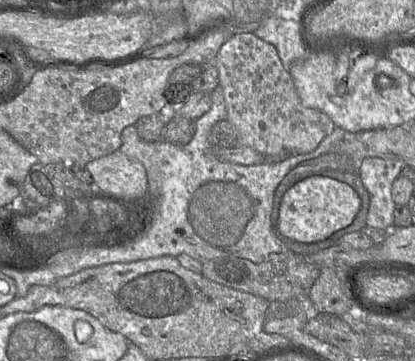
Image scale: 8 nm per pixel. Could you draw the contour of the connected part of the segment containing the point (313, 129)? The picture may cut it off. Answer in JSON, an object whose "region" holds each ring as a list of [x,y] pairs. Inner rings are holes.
{"region":[[[253,33],[231,36],[219,49],[214,65],[223,89],[226,120],[238,130],[241,145],[254,149],[264,160],[310,153],[335,129],[325,113],[301,103],[276,48]]]}

